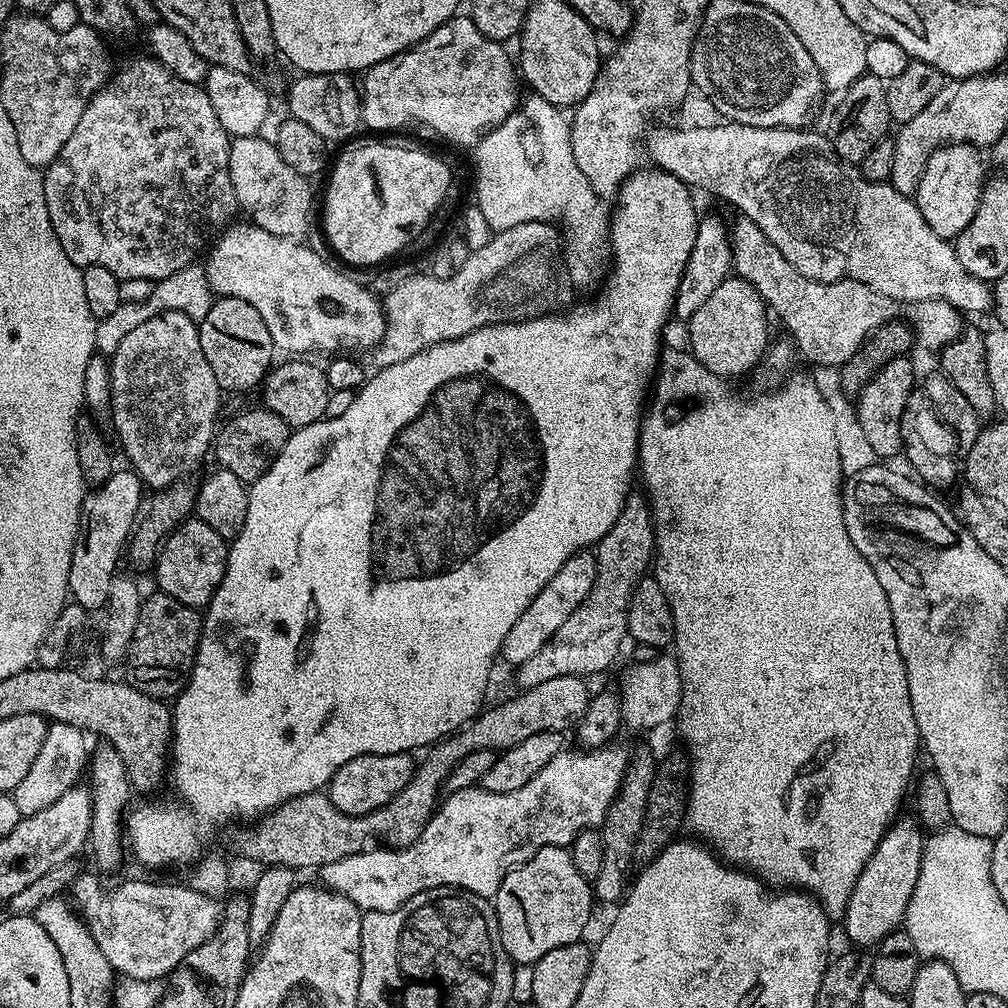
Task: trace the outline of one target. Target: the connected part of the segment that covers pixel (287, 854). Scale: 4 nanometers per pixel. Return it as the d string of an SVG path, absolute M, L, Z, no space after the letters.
M578 676L550 678L550 682L517 691L517 696L493 708L485 707L480 715L468 721L460 731L431 745L423 753L424 761L421 759L417 763L416 771L404 789L389 804L370 814L348 816L338 810L338 806L334 806L334 802L330 802L323 791L302 794L298 798L290 798L280 807L259 817L251 826L245 827L248 829L237 838L236 844L246 859L257 860L260 866L281 864L283 868L297 870L318 870L330 862L338 862L338 858L371 849L377 842L391 849L409 848L428 825L432 813L437 811L442 796L440 788L442 792L454 766L458 766L466 754L474 750L490 750L499 754L518 746L518 742L534 734L564 734L567 728L568 731L575 729L590 703L590 691L584 684L587 683Z

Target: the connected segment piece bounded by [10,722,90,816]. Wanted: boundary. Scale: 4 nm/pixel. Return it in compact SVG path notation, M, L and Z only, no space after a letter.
M55 722L49 723L46 740L40 750L40 753L38 754L38 758L34 758L34 766L30 766L30 774L26 774L26 778L24 779L24 781L22 781L20 785L18 785L16 789L13 790L10 794L12 801L14 801L18 806L18 810L20 811L21 816L29 816L30 814L34 814L38 810L46 810L46 806L54 806L54 802L58 802L58 798L62 798L62 794L66 794L66 790L77 787L78 780L76 780L76 778L79 776L79 774L81 776L82 771L85 769L86 761L90 756L89 749L87 747L84 749L84 739L86 739L85 733L79 728L75 728L74 726L70 726L69 724L57 724Z

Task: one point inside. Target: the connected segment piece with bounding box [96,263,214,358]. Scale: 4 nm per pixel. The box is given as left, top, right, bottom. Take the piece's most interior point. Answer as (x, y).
(188, 292)

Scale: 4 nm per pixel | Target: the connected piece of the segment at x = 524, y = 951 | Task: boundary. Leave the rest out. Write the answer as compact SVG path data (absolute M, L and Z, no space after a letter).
M546 846L534 854L522 866L510 870L497 890L494 897L494 907L502 946L506 950L508 959L516 964L535 964L542 954L550 954L550 950L558 950L558 946L570 946L581 939L584 927L592 916L594 905L593 885L583 876L578 874L574 867L574 858L568 848Z

